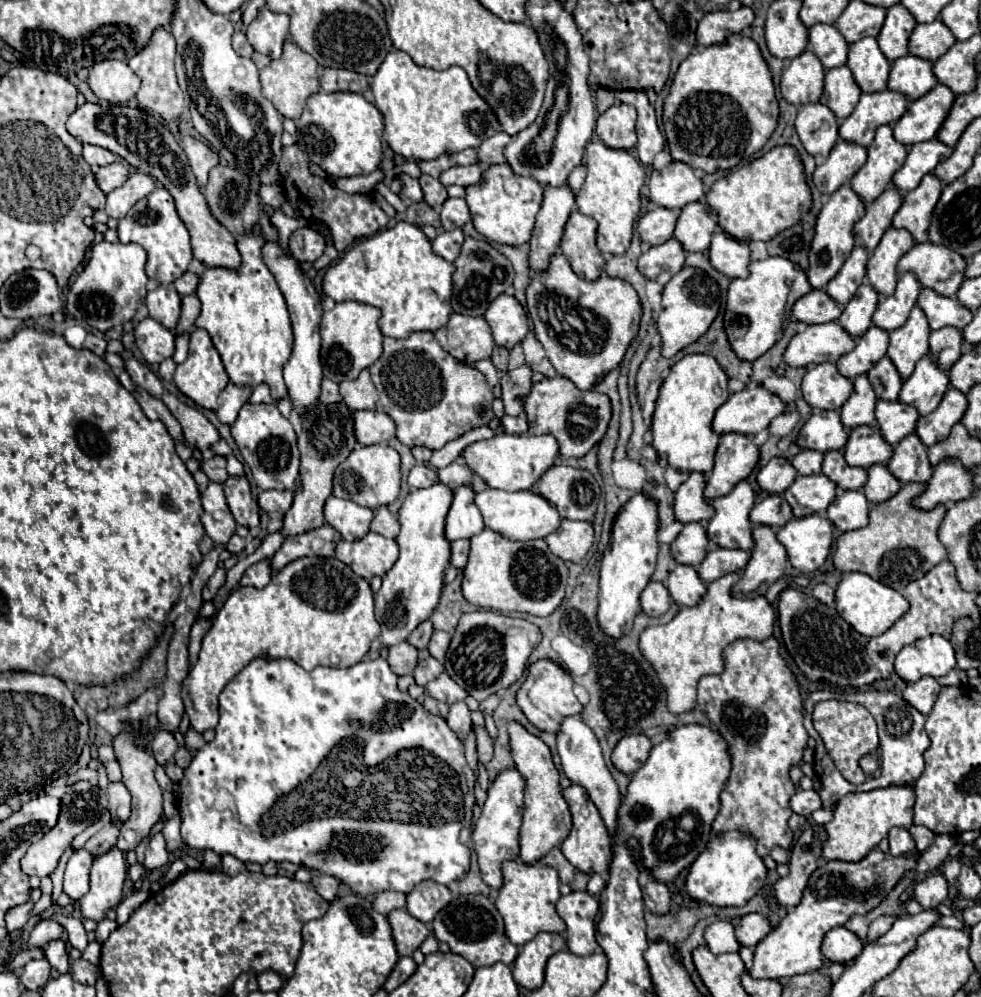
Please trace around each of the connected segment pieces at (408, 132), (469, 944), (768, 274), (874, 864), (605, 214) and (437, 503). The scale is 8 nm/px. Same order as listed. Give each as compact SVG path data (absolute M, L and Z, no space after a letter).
M391 50L371 80L375 106L383 114L383 138L395 154L407 160L435 160L443 154L457 154L465 148L479 148L487 138L501 132L491 106L473 90L459 66L433 70L417 66L411 56Z
M459 896L453 902L449 902L435 918L433 918L433 934L437 940L445 942L453 954L459 954L467 958L475 968L479 966L493 966L497 962L503 962L511 966L515 962L515 956L519 954L519 948L511 944L505 936L503 920L487 896Z
M769 256L765 260L751 262L747 278L731 280L727 290L723 328L727 334L729 346L739 360L757 360L779 340L787 294L791 290L793 278L799 272L801 268L797 264L791 264L791 260Z
M873 850L861 862L819 862L817 870L811 874L809 884L803 892L801 902L787 912L787 916L779 922L775 930L771 930L757 946L755 946L755 962L749 970L751 978L769 978L769 980L785 980L797 974L817 972L823 966L821 956L821 940L823 936L837 926L843 926L853 914L867 914L879 902L885 900L889 890L899 882L901 876L915 868L915 852L907 856L893 858L881 850Z
M589 142L585 148L587 178L575 196L575 204L581 214L597 220L597 248L603 254L623 254L633 236L633 226L641 210L641 186L645 184L643 164L627 150L611 150L603 142Z
M439 484L425 490L411 490L399 510L401 532L397 536L399 560L383 576L383 584L375 594L375 616L381 624L381 646L389 648L407 640L407 636L425 622L439 604L443 586L443 572L451 558L451 544L443 536L447 508L453 492Z

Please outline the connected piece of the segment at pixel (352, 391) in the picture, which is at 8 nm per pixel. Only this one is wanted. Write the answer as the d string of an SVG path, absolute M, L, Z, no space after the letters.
M363 370L357 380L343 382L341 384L341 396L343 396L343 402L351 410L375 410L377 390L371 382L369 370Z

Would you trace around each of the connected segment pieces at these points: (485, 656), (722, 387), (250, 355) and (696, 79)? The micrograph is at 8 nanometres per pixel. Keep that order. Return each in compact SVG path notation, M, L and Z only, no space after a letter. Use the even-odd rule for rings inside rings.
M475 610L459 618L457 630L453 634L453 640L445 656L445 672L463 690L467 690L469 696L481 702L487 696L509 688L523 676L527 658L539 642L541 642L541 630L535 624L521 618L509 618L493 610ZM475 630L485 630L487 634L477 636L475 640L465 644L463 638Z
M687 354L681 358L663 380L655 402L651 444L657 456L665 458L667 466L679 472L709 474L713 468L715 448L719 444L719 436L711 430L711 422L717 408L725 404L727 398L727 376L715 358L707 354Z
M249 232L237 238L237 250L241 254L239 268L203 270L195 290L201 302L201 314L195 328L209 332L233 384L257 386L259 382L265 382L271 388L271 396L279 400L287 396L283 364L289 360L293 350L293 330L285 298L263 262L263 244L265 238L261 234Z
M731 34L725 42L689 54L669 88L663 128L673 160L707 174L731 170L759 152L777 128L779 106L771 72L755 40Z

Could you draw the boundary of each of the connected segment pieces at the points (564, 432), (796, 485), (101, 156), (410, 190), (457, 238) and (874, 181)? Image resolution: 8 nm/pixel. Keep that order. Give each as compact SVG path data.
M563 376L543 378L533 384L523 408L529 420L529 434L551 434L559 444L561 458L585 456L603 438L611 418L611 404L605 394L593 390L583 392Z
M797 476L783 497L791 506L795 518L823 514L835 498L835 484L827 476Z
M83 144L83 158L87 164L95 164L95 166L107 166L111 162L117 160L117 156L105 148L93 146L93 144Z
M399 174L399 180L401 180L401 194L409 200L409 202L421 202L423 200L423 192L421 192L421 186L419 186L419 180L407 176L407 174Z
M459 228L451 232L439 232L437 238L433 240L433 252L447 262L453 262L455 256L459 256L459 248L463 244L463 232Z
M891 126L877 128L873 144L867 148L867 162L851 178L853 192L865 202L873 202L891 184L893 174L903 166L907 148L893 138Z

